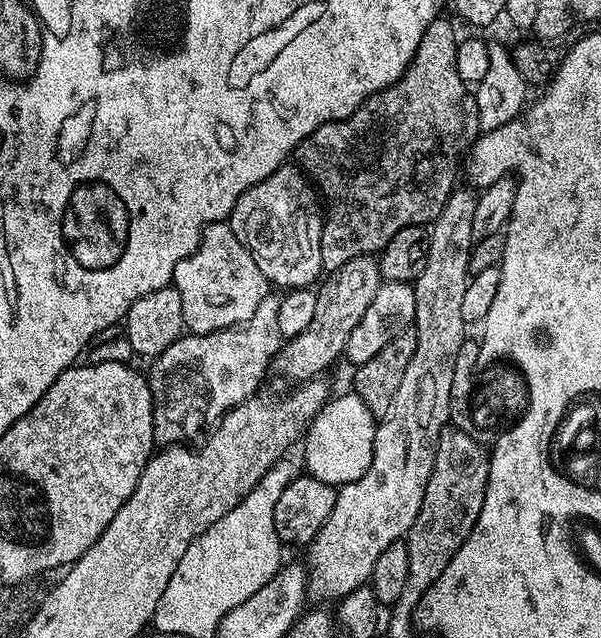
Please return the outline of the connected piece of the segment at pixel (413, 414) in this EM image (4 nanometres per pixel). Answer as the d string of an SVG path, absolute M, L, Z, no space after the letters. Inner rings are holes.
M462 188L455 189L444 204L440 216L429 227L430 247L427 264L412 283L416 296L416 316L412 327L416 332L416 352L412 352L412 360L408 360L404 380L400 380L400 389L392 399L392 408L388 408L386 415L375 425L372 464L368 464L368 472L364 472L360 480L352 480L337 487L336 506L332 508L328 520L324 520L314 541L309 543L310 555L307 556L306 562L304 561L306 592L311 599L314 597L318 601L315 603L333 603L335 600L347 598L356 588L367 585L376 568L376 560L380 560L380 552L384 552L388 544L405 539L420 512L420 504L428 488L428 476L432 476L438 437L450 422L452 368L456 352L460 352L460 344L468 336L468 324L464 316L460 316L460 307L464 301L464 288L470 274L470 251L475 244L472 218L476 204L477 197L473 193L470 195Z

